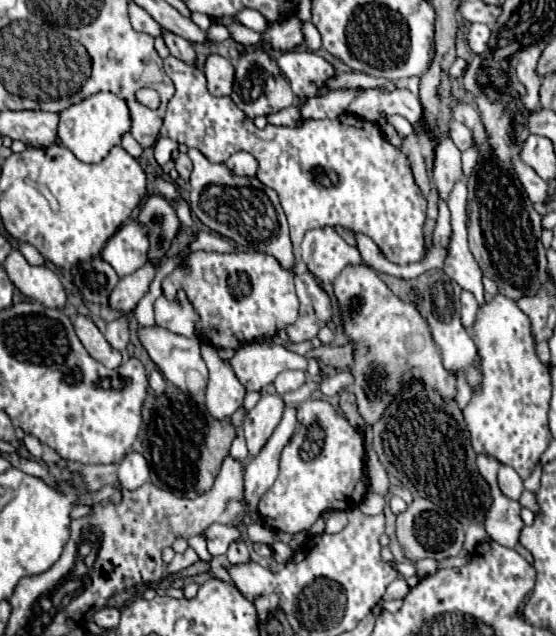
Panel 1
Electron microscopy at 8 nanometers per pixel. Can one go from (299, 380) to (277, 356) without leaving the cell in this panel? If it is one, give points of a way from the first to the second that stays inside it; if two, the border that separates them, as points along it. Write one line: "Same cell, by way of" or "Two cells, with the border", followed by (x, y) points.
Two cells, with the border (271, 388), (271, 385), (275, 381), (275, 378), (285, 370), (297, 369), (306, 371)

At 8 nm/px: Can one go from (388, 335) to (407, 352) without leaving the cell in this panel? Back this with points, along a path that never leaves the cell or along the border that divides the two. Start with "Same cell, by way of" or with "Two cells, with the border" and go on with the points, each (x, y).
Same cell, by way of (396, 344)

